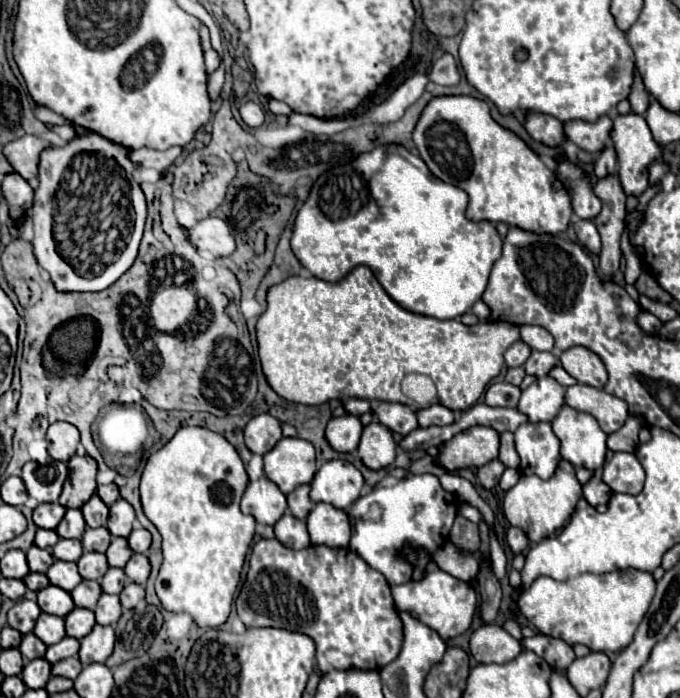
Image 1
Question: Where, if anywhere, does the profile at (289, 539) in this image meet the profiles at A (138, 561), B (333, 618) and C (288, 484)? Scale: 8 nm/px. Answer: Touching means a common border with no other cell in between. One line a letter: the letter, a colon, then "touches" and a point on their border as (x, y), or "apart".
A: apart
B: touches (289, 547)
C: apart

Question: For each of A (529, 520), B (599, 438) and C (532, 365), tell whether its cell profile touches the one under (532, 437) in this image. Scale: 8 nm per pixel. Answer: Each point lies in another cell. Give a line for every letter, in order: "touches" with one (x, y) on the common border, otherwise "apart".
A: touches (542, 478)
B: touches (558, 440)
C: apart

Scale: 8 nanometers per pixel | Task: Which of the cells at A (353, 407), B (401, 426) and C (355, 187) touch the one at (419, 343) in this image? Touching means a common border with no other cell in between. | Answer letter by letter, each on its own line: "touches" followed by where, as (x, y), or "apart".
A: touches (359, 398)
B: touches (395, 402)
C: touches (383, 290)

